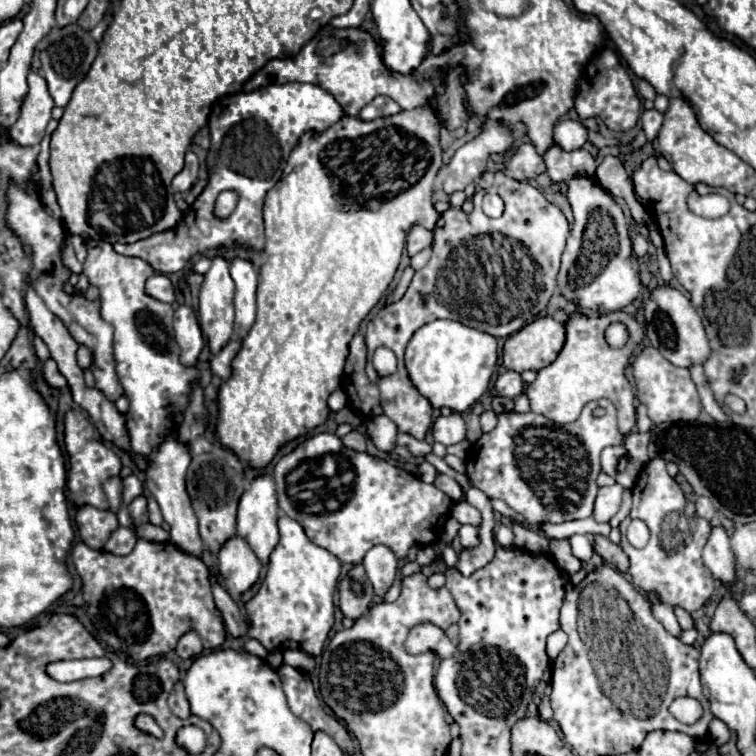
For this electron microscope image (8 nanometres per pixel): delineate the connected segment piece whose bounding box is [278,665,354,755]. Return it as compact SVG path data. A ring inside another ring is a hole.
M282 665L278 669L278 675L282 679L282 689L288 699L290 711L302 721L306 721L314 731L326 731L342 749L346 749L352 755L354 747L348 731L342 727L340 721L334 719L334 715L324 711L308 675L288 665Z

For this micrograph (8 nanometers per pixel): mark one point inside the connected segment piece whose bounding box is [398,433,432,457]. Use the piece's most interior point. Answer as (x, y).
(418, 448)

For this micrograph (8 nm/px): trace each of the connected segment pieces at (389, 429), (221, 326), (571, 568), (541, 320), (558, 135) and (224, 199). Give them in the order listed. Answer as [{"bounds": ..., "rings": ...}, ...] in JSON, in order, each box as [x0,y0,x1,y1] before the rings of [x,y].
[{"bounds":[366,415,398,453],"rings":[[[378,415],[374,417],[368,425],[366,425],[366,435],[372,439],[372,443],[386,453],[392,453],[396,447],[396,435],[398,429],[396,425],[386,417],[386,415]]]},{"bounds":[198,257,234,353],"rings":[[[222,257],[212,259],[212,267],[204,275],[204,285],[200,291],[198,321],[212,353],[220,351],[232,335],[234,283],[228,267],[230,265]]]},{"bounds":[552,539,582,575],"rings":[[[564,539],[564,543],[558,543],[558,545],[552,549],[552,557],[554,557],[556,565],[558,565],[564,573],[568,573],[568,575],[576,573],[576,571],[582,567],[580,561],[570,553],[570,541],[568,541],[568,539]]]},{"bounds":[502,317,564,371],"rings":[[[536,317],[518,333],[510,335],[502,347],[502,363],[512,371],[540,371],[550,365],[564,345],[564,323],[552,317]]]},{"bounds":[554,121,588,151],"rings":[[[560,121],[554,127],[554,143],[566,151],[582,147],[586,143],[586,139],[588,139],[586,127],[578,121]]]},{"bounds":[214,191,238,219],"rings":[[[224,191],[217,197],[214,214],[219,219],[228,219],[228,215],[236,209],[238,203],[238,195],[234,191]]]}]

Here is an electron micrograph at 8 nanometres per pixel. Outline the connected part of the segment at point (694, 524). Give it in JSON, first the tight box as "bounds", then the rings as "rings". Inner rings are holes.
{"bounds":[620,457,714,613],"rings":[[[654,457],[640,473],[636,487],[632,489],[634,495],[634,507],[630,517],[626,517],[620,523],[622,541],[620,547],[630,557],[630,577],[632,583],[646,591],[646,593],[658,593],[660,599],[672,607],[682,607],[688,613],[700,609],[714,591],[714,579],[712,573],[702,563],[702,549],[708,541],[708,535],[712,531],[710,523],[700,517],[688,517],[686,515],[686,497],[680,489],[680,485],[668,475],[666,461],[660,457]],[[630,519],[642,519],[650,529],[650,541],[646,547],[636,549],[626,539],[626,527]]]}

